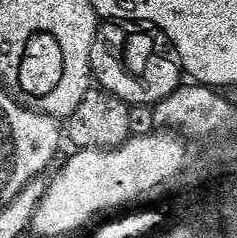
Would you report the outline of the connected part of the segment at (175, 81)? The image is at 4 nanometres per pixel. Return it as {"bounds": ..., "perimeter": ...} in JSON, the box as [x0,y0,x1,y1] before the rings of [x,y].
{"bounds":[90,21,184,106],"perimeter":[[[141,21],[99,24],[92,43],[90,71],[101,88],[116,95],[128,106],[159,105],[184,81],[178,54],[168,44],[162,30]]]}

